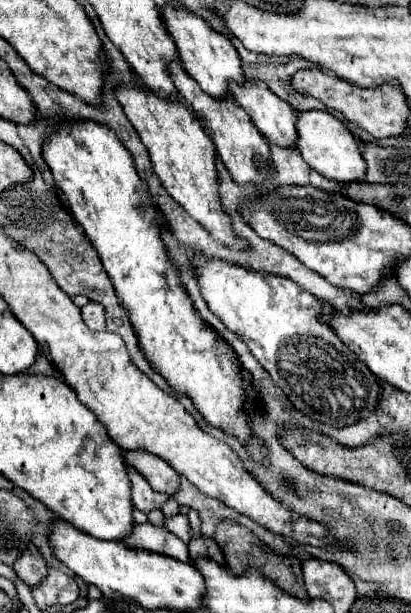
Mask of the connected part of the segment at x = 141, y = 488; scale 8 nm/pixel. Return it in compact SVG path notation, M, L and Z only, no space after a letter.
M127 468L127 472L129 472L129 480L131 480L131 502L133 502L133 506L135 506L137 510L145 512L145 514L151 512L151 510L159 510L161 504L163 504L169 496L165 496L165 494L161 494L161 492L155 492L155 490L149 486L149 482L147 482L141 474L137 474L137 470Z

